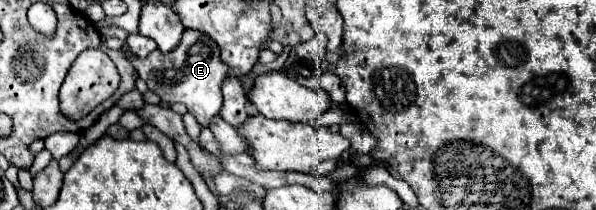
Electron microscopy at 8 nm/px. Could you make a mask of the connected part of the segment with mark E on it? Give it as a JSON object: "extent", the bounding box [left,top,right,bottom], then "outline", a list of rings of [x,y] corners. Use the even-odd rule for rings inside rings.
{"extent":[133,30,229,126],"outline":[[[185,30],[181,44],[173,52],[161,54],[155,50],[147,58],[137,58],[133,66],[149,90],[155,90],[155,94],[167,104],[185,104],[201,126],[209,126],[211,118],[219,114],[223,102],[221,84],[229,76],[229,70],[219,58],[219,48],[211,42],[211,38],[207,38],[207,34]]]}

